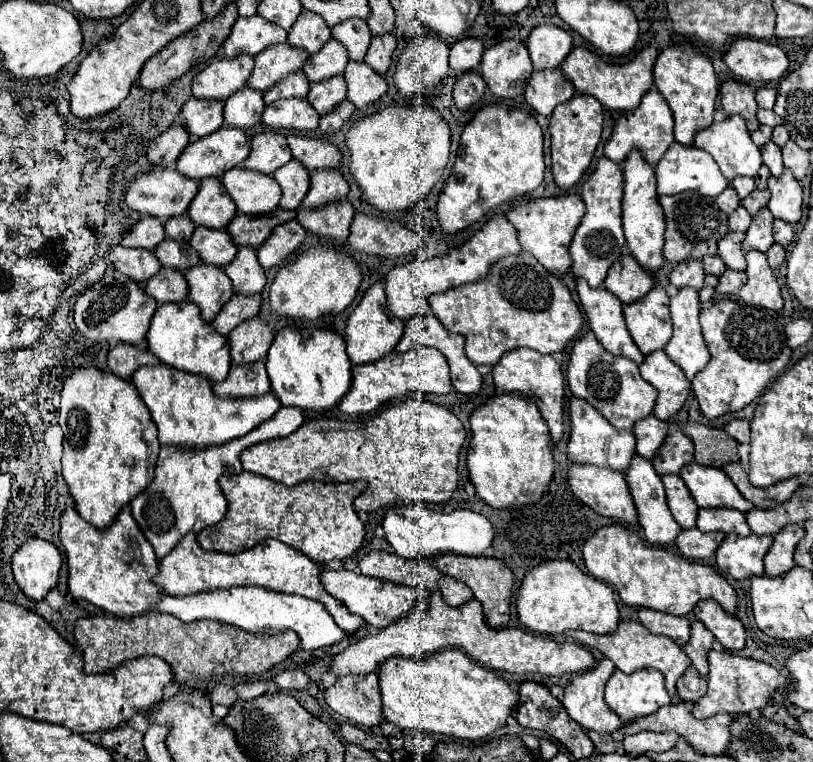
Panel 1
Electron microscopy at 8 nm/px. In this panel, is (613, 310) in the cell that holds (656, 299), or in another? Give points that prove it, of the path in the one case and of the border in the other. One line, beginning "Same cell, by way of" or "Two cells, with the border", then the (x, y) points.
Two cells, with the border (624, 305), (623, 314), (627, 330), (629, 330), (629, 334), (633, 337), (639, 350), (645, 355)

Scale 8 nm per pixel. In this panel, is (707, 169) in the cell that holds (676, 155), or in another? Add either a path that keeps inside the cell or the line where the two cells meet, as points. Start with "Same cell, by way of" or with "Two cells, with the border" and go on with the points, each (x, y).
Same cell, by way of (686, 163)

